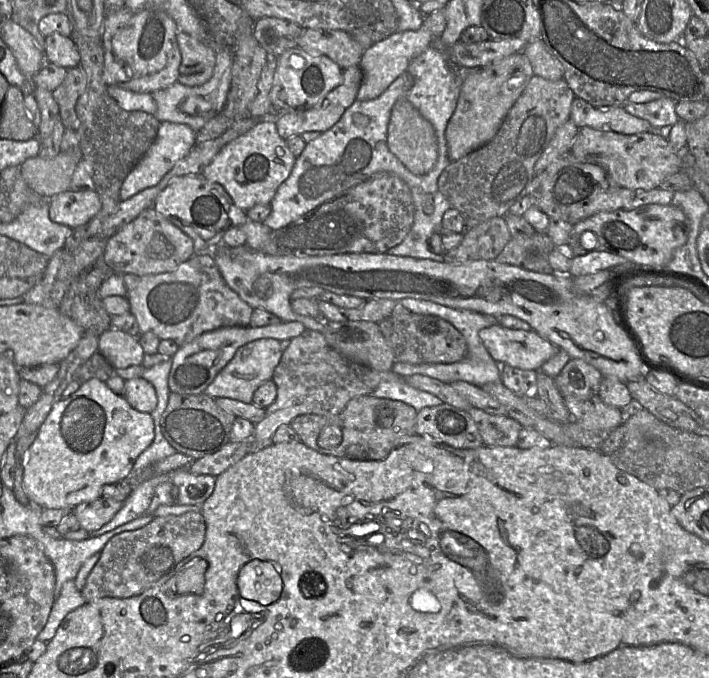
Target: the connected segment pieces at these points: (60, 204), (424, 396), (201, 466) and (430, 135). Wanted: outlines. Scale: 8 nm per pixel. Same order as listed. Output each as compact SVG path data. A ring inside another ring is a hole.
M69 189L48 200L49 218L52 222L72 229L88 223L101 208L101 201L94 190Z
M404 378L382 381L371 395L377 398L401 401L412 406L417 412L425 407L443 403L436 396L410 386Z
M228 442L218 451L192 461L189 466L191 473L195 475L219 476L232 465L239 462L252 451L250 442Z
M405 97L399 98L392 108L387 146L403 165L417 176L430 172L438 159L438 142L433 125Z

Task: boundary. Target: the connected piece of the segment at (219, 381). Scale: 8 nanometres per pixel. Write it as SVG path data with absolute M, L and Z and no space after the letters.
M263 338L241 346L204 393L214 399L224 397L252 403L253 395L258 387L264 382L272 380L273 372L283 354L280 342L277 339Z

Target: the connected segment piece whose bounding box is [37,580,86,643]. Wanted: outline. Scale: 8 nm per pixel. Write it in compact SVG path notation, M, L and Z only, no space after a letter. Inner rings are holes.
M74 580L66 581L61 588L59 596L54 601L47 623L38 634L37 639L45 643L49 642L55 636L66 615L85 603L86 600L81 591L77 589Z

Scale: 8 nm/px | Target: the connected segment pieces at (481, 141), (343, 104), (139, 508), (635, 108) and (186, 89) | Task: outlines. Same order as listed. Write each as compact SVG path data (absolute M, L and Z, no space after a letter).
M518 52L478 68L466 77L460 90L456 109L445 132L451 162L482 147L496 135L511 107L533 76L528 58L522 52Z
M359 65L344 69L342 83L332 89L319 104L280 115L275 122L278 134L286 140L304 132L324 132L330 129L357 99L362 79Z
M170 473L168 475L157 474L139 483L134 487L116 515L100 529L91 532L90 535L93 537L100 536L146 514L156 487L169 481L169 478Z
M663 96L648 103L633 103L628 101L624 109L631 115L648 121L651 126L661 128L673 126L680 119L676 113L677 102Z
M214 47L216 50L216 63L212 77L200 86L187 86L179 82L157 90L152 97L157 105L156 118L160 122L168 121L186 124L198 132L211 118L224 108L231 88L233 50L228 47Z

